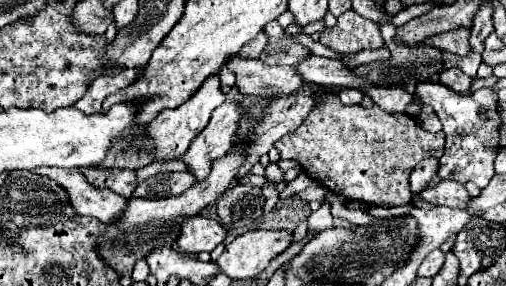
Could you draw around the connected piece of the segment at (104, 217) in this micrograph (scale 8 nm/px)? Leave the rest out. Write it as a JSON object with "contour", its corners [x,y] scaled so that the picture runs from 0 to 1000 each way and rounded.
{"contour":[[[79,584],[79,612],[91,612],[119,640],[138,689],[138,717],[158,752],[178,752],[198,773],[229,780],[237,759],[237,738],[249,738],[253,696],[241,682],[229,682],[225,668],[209,661],[186,661],[166,626],[166,612],[154,591],[115,591],[115,584]]]}

